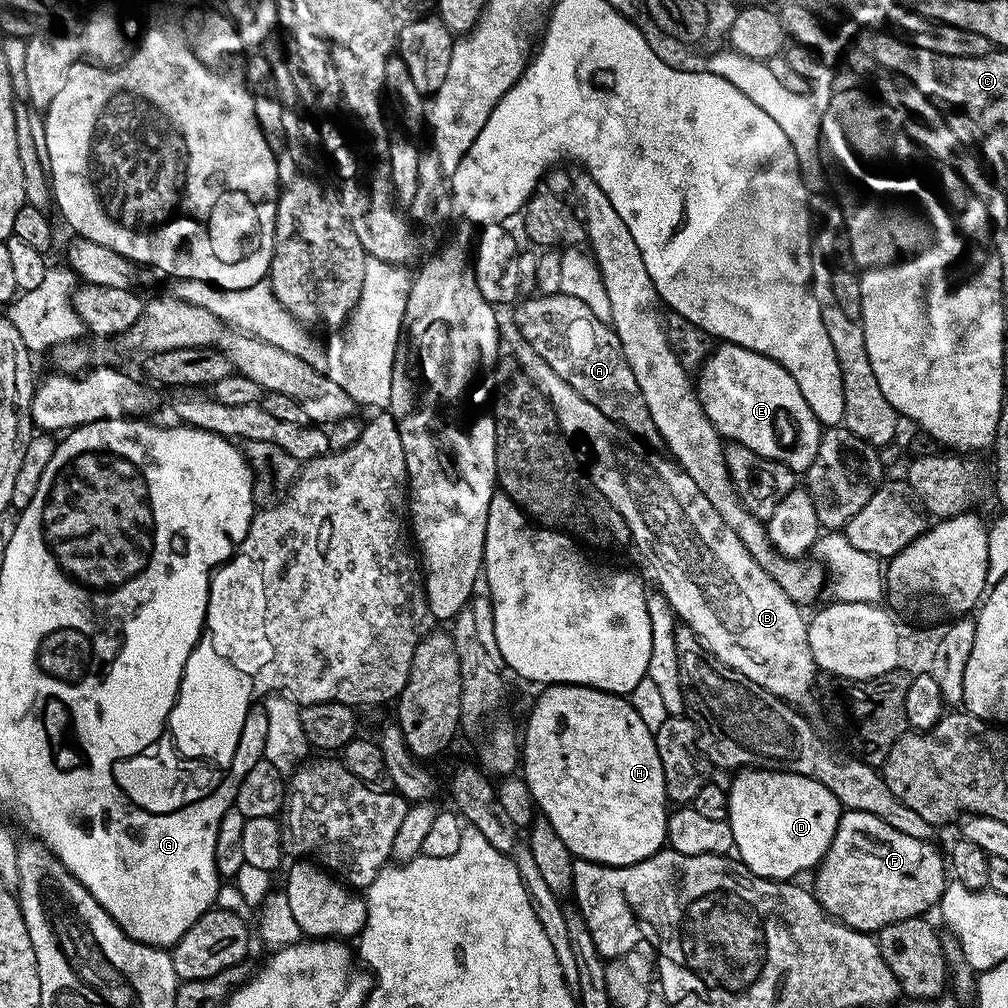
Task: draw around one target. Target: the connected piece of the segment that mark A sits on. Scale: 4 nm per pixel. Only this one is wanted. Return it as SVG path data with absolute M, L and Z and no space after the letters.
M564 292L556 296L537 295L518 304L514 322L522 338L534 346L534 354L547 362L562 382L574 386L590 406L598 406L606 418L627 428L637 440L660 440L654 418L650 418L646 407L646 398L642 398L642 390L638 390L634 370L630 370L630 362L626 362L626 354L622 354L622 342L618 342L618 334L609 321L599 320L586 302L578 302L578 298Z

